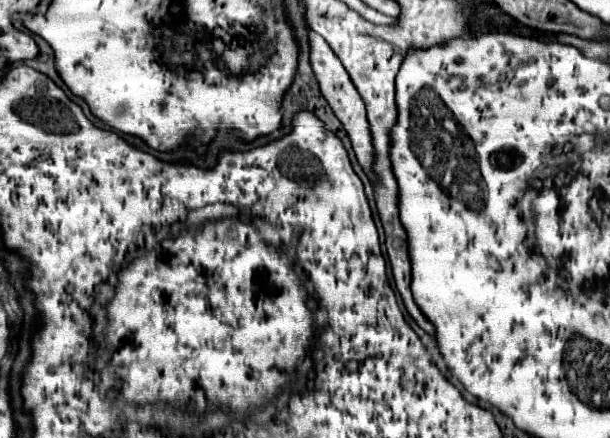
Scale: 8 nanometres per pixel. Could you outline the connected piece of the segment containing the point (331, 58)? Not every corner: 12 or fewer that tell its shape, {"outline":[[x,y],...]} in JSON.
{"outline":[[310,31],[320,91],[348,131],[368,177],[372,137],[364,101],[346,69]]}

